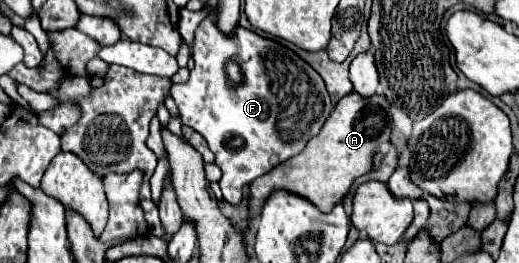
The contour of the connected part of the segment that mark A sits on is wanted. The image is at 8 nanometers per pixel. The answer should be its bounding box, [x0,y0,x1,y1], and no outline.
[248,93,390,219]

